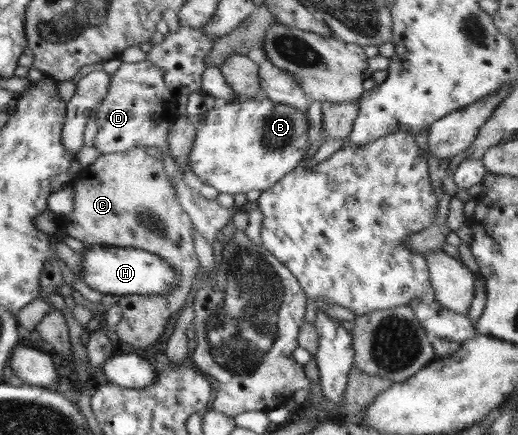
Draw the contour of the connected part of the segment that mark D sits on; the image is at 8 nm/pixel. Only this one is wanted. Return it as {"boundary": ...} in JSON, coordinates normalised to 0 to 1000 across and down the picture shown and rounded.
{"boundary":[[[288,138],[264,145],[234,145],[214,175],[207,221],[185,244],[187,310],[181,338],[195,356],[237,349],[263,338],[303,338],[315,354],[326,352],[322,297],[326,283],[319,253],[336,216],[319,198],[319,168]]]}

